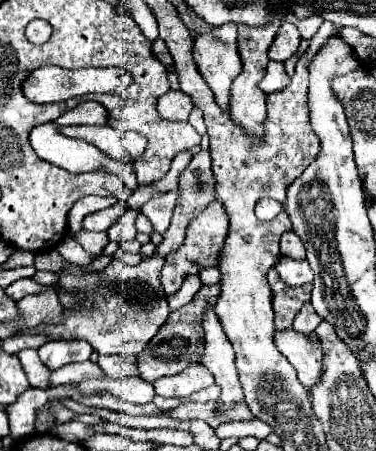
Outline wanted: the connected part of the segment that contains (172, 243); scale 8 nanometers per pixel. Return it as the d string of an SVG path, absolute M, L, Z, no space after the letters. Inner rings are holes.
M201 150L199 154L193 156L193 160L189 162L187 170L183 170L181 178L179 178L179 190L181 190L181 196L179 196L179 206L175 206L175 214L173 214L173 220L171 220L171 226L167 228L167 232L163 234L163 242L155 246L155 254L161 256L161 258L167 258L171 252L175 252L183 240L185 240L185 230L191 222L191 218L199 216L211 202L217 200L217 192L215 192L215 176L213 176L213 170L211 170L211 156L207 150Z

